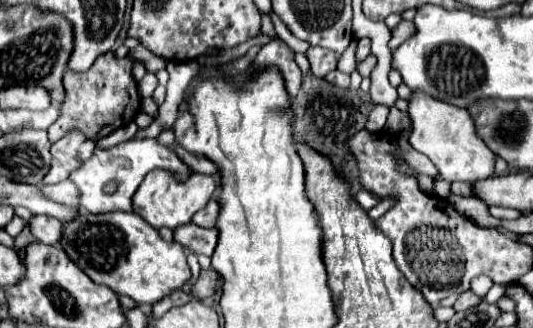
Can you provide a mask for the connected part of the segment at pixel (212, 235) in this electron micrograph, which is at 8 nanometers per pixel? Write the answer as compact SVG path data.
M186 223L180 225L178 229L174 229L174 241L178 241L180 245L192 249L196 255L208 255L212 257L216 245L218 245L218 229L202 229L200 225L194 223Z

